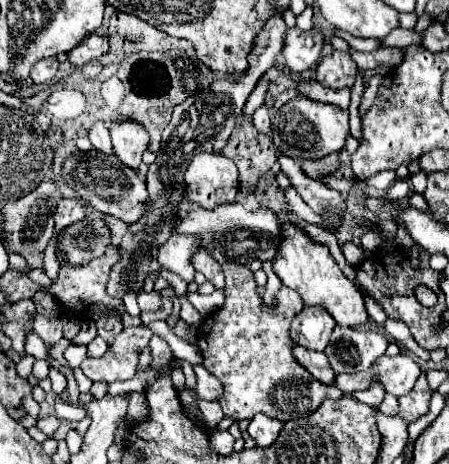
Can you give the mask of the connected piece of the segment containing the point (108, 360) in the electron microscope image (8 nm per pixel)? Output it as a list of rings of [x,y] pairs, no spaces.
[[[127,327],[115,337],[103,357],[87,357],[79,367],[91,381],[127,381],[135,375],[139,355],[147,347],[151,335],[153,333],[147,327]]]

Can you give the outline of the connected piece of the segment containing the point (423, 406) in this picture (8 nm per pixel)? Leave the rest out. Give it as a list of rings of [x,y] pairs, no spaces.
[[[421,373],[415,387],[403,395],[399,399],[399,417],[405,419],[405,421],[415,421],[419,419],[421,415],[425,415],[429,411],[429,399],[431,399],[431,393],[433,389],[429,387],[429,381],[427,381],[427,375]]]

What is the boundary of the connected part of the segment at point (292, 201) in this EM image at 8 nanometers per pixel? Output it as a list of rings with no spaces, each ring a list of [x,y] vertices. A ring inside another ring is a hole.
[[[290,187],[285,192],[285,197],[287,202],[292,207],[292,211],[296,213],[299,217],[307,221],[308,223],[319,225],[323,228],[323,222],[319,215],[315,214],[310,207],[303,201],[303,199],[298,195],[298,193]]]

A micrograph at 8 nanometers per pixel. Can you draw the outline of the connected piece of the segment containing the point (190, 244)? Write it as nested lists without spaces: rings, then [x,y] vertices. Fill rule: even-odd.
[[[173,233],[167,239],[167,243],[159,247],[157,261],[161,263],[163,269],[173,271],[175,275],[179,275],[187,283],[191,283],[193,277],[195,277],[195,269],[193,269],[191,257],[199,249],[199,245],[201,243],[199,243],[199,237],[197,235]]]

